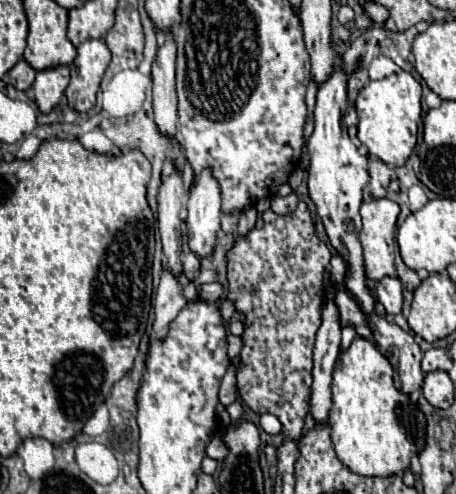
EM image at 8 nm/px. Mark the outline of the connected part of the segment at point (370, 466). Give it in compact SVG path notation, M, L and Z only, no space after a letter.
M356 337L352 347L340 353L332 379L332 409L330 431L336 455L344 467L362 477L390 477L404 475L410 467L410 459L424 449L422 441L416 441L416 429L412 431L410 399L406 393L394 387L394 371L388 359L380 355L374 343Z

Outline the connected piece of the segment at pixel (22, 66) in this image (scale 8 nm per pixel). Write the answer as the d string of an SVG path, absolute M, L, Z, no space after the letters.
M18 61L18 63L8 71L6 81L8 81L12 87L16 87L18 91L26 91L26 89L32 87L34 77L36 77L36 71L34 71L26 61Z

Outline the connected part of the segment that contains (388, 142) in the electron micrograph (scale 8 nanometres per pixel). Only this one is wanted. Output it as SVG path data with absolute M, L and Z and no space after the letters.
M406 71L392 73L380 81L368 81L356 99L358 113L358 139L368 149L370 155L376 155L386 165L402 167L416 147L418 123L422 117L422 87Z

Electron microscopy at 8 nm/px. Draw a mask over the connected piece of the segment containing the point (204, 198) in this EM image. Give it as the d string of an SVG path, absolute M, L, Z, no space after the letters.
M204 169L192 183L188 193L188 243L190 249L204 259L214 251L216 233L220 229L220 185L210 169Z

